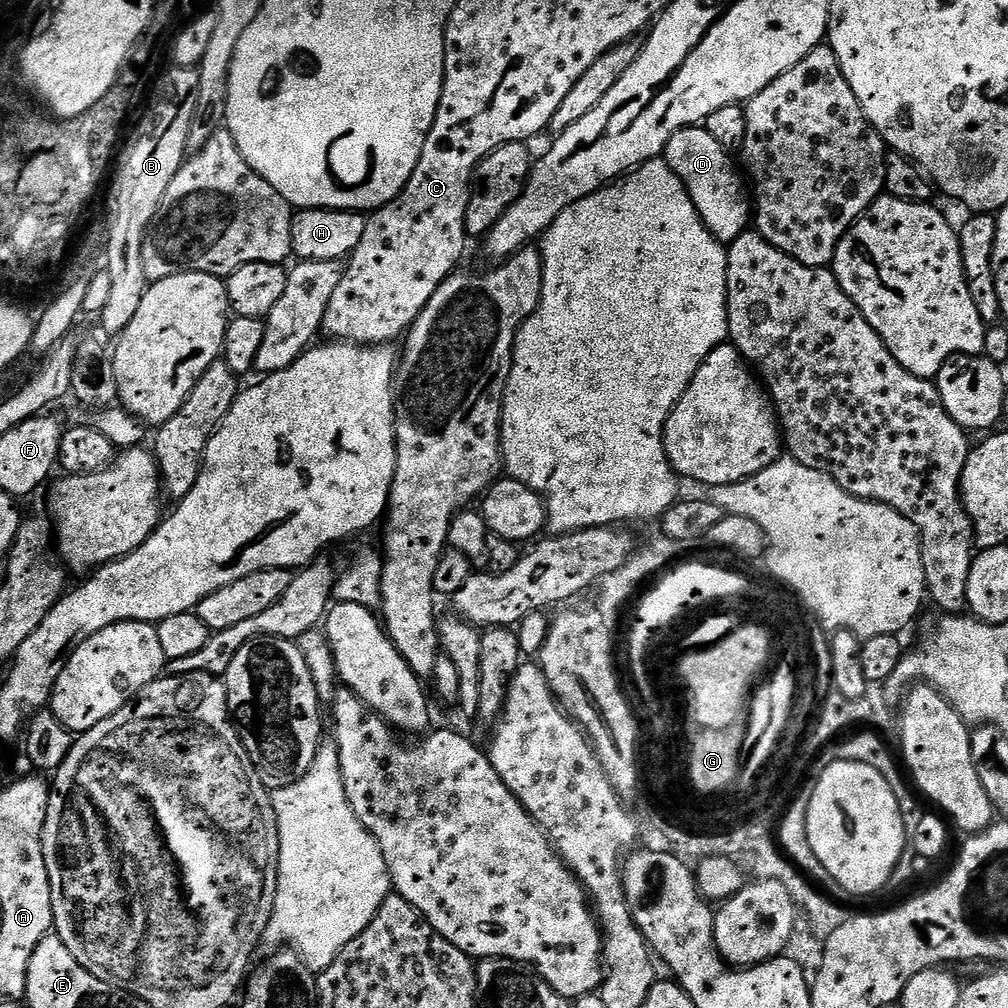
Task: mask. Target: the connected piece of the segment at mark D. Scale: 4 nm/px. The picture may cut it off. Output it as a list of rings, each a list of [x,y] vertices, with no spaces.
[[[693,126],[690,128],[679,128],[678,131],[676,131],[675,134],[671,136],[671,138],[668,139],[668,145],[664,148],[664,154],[663,159],[667,160],[668,165],[670,166],[670,170],[674,170],[674,174],[677,176],[677,178],[682,182],[682,186],[686,191],[688,192],[688,197],[692,199],[694,202],[694,206],[698,210],[698,214],[700,215],[700,220],[703,224],[705,224],[708,229],[710,230],[710,234],[712,237],[718,241],[719,244],[722,245],[730,245],[733,244],[736,239],[738,239],[739,236],[741,236],[744,232],[749,231],[750,228],[750,200],[747,195],[744,196],[742,193],[740,193],[740,176],[741,173],[738,171],[736,173],[736,168],[734,165],[732,165],[733,157],[727,152],[725,148],[722,146],[718,146],[718,142],[714,142],[714,138],[710,138],[710,134],[707,132],[707,130],[704,129],[702,126]]]

